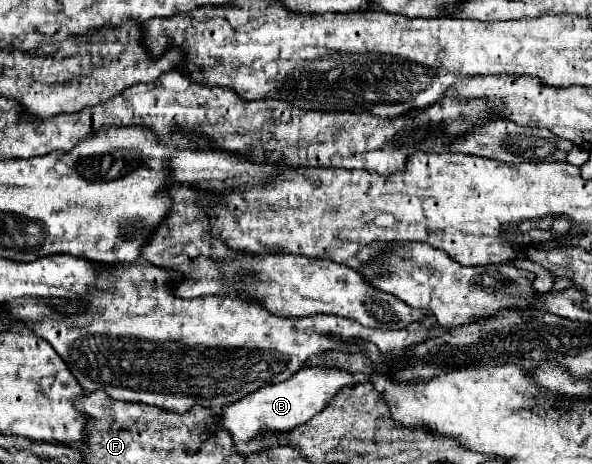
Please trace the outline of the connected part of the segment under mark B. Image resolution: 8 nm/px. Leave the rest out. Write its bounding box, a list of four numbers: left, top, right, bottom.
[205,367,353,443]

